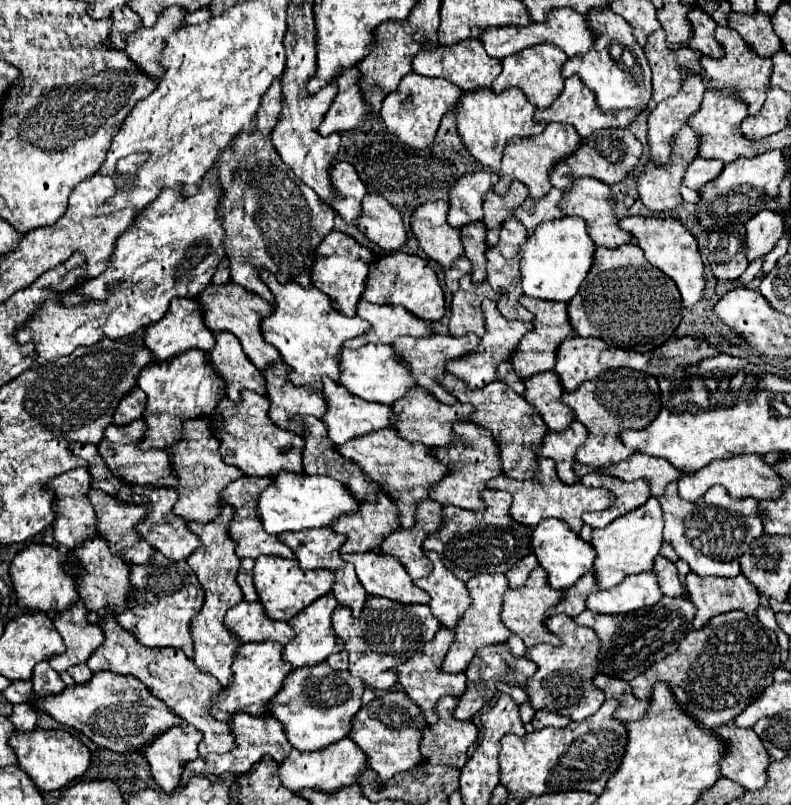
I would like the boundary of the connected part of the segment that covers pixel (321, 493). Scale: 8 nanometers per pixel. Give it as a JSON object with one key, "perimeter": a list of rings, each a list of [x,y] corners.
{"perimeter":[[[292,472],[274,476],[272,484],[258,498],[258,512],[262,518],[262,526],[270,534],[332,526],[338,518],[346,514],[356,514],[358,508],[360,502],[354,498],[354,494],[350,494],[350,490],[346,490],[346,486],[342,486],[342,482],[326,476],[308,476]]]}

